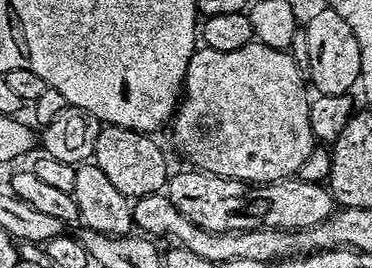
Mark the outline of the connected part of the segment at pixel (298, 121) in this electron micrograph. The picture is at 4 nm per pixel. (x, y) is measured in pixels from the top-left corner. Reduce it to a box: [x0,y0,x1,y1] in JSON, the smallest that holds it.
[171,40,315,182]

